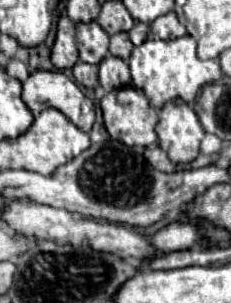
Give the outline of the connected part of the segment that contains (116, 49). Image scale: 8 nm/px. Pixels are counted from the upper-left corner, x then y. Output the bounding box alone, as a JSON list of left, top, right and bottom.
[110,33,132,61]

